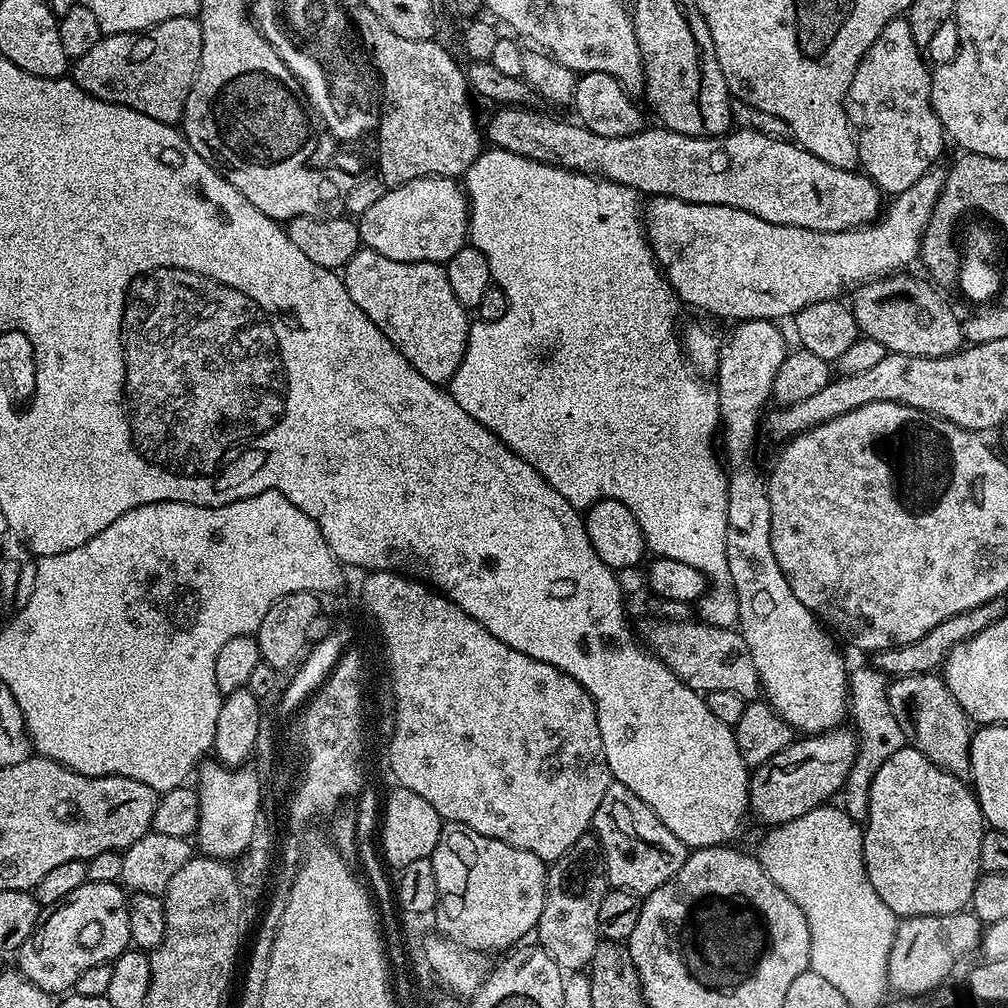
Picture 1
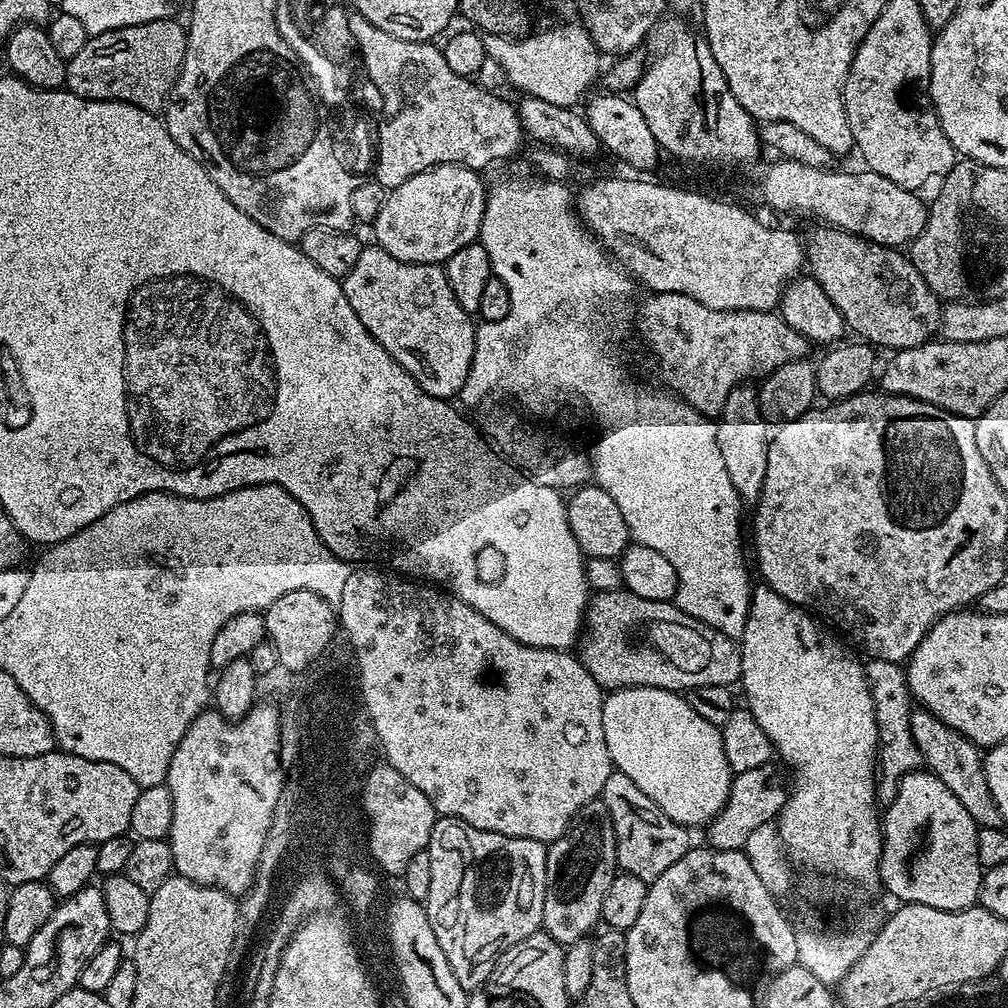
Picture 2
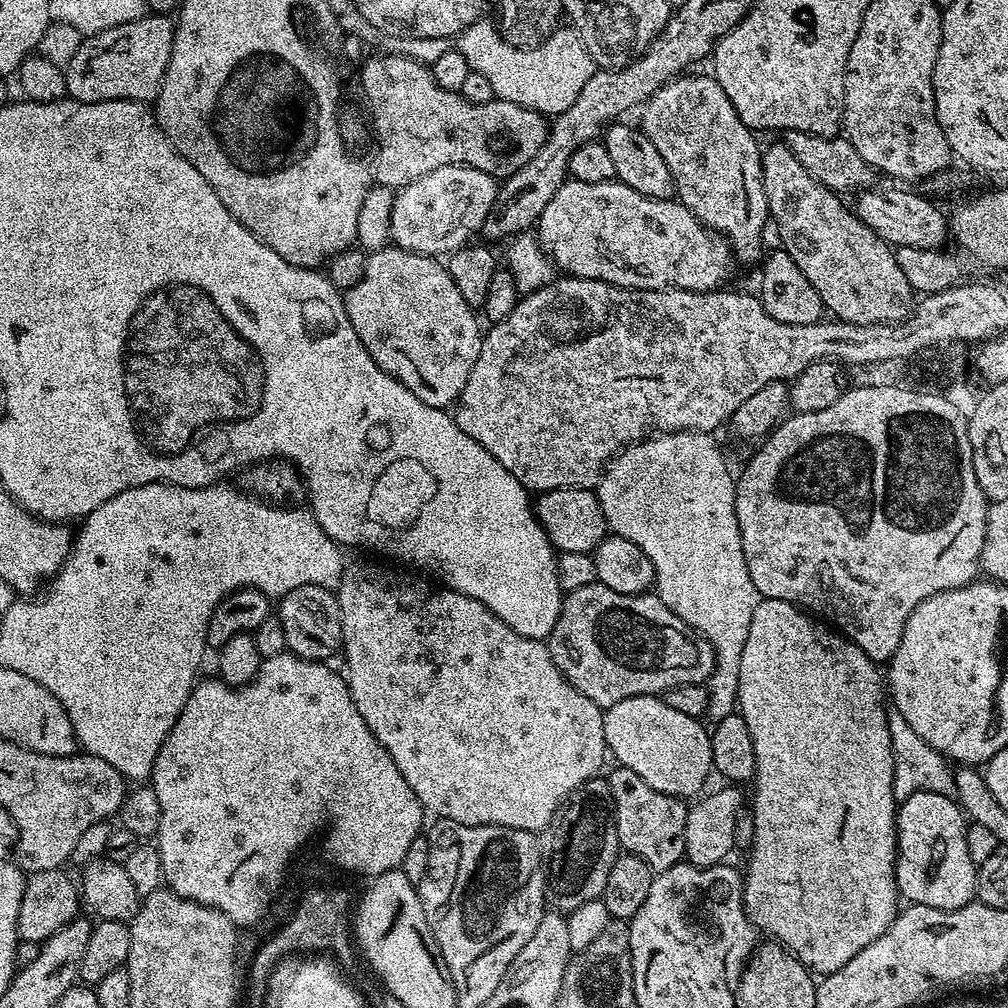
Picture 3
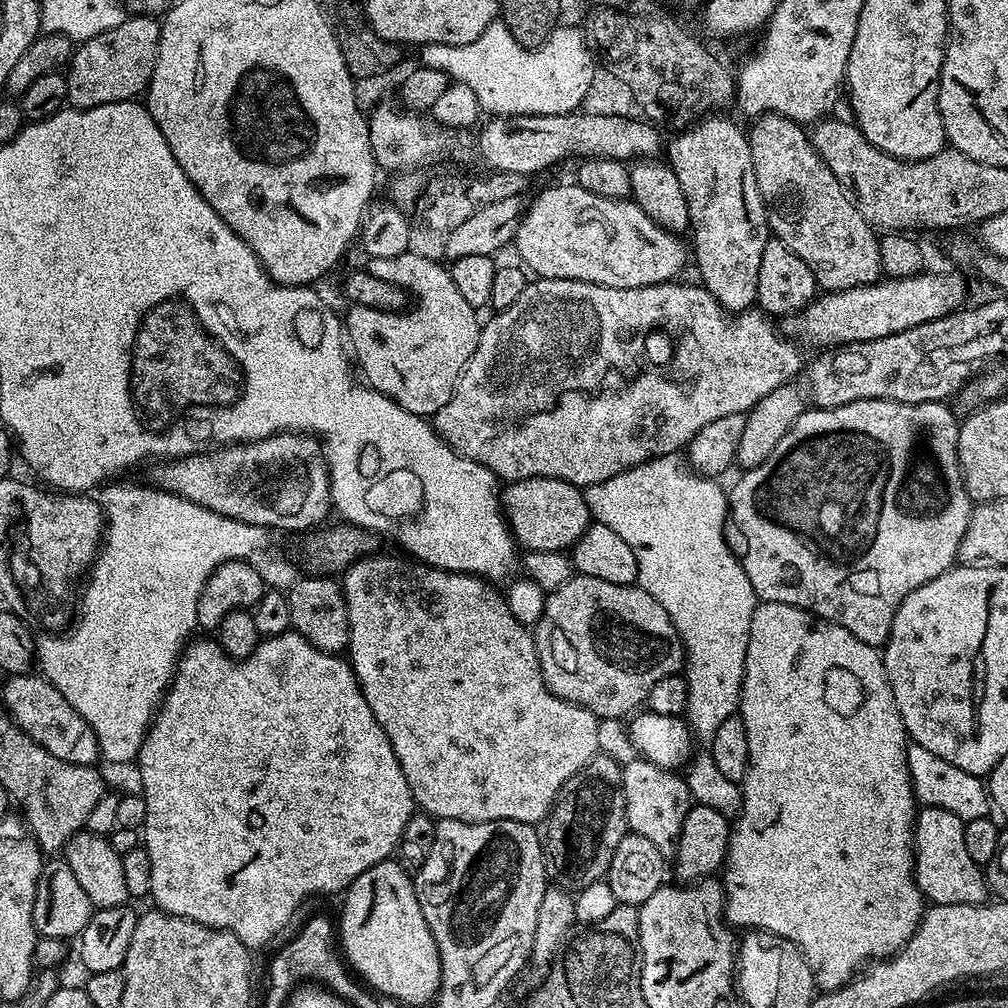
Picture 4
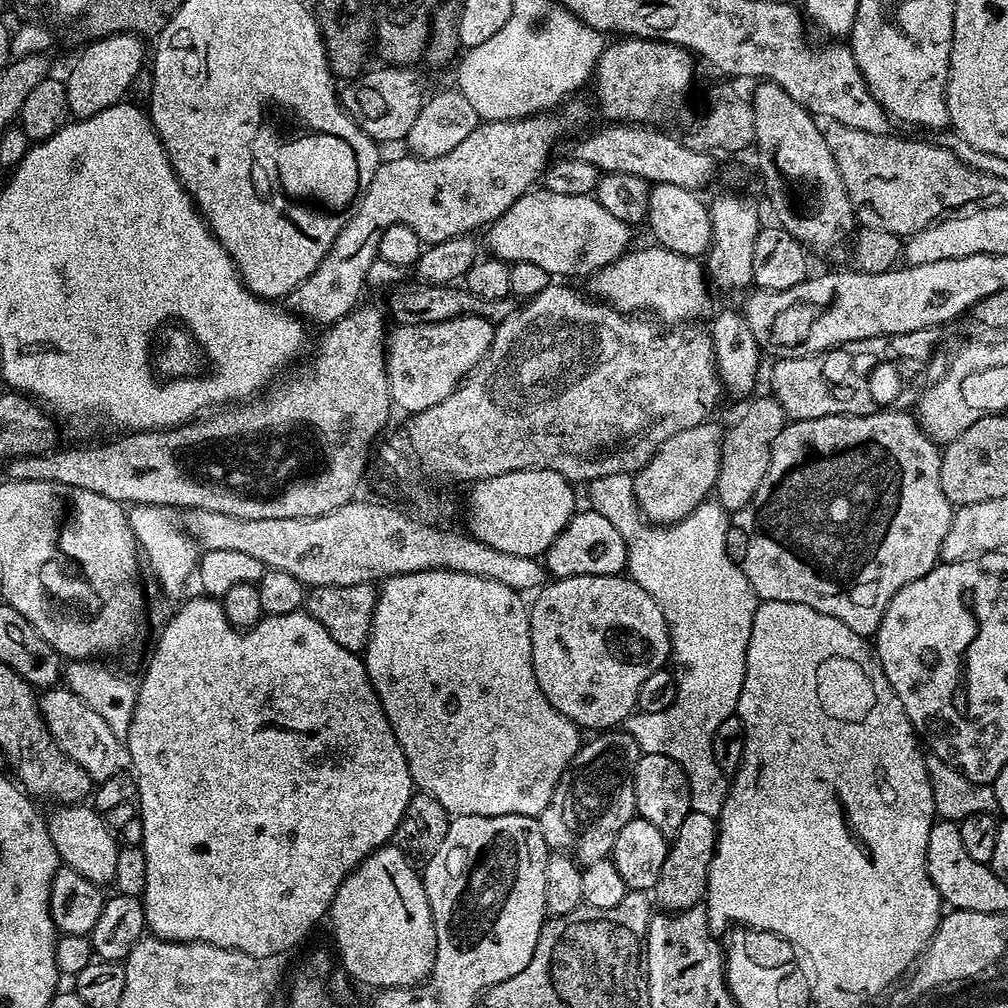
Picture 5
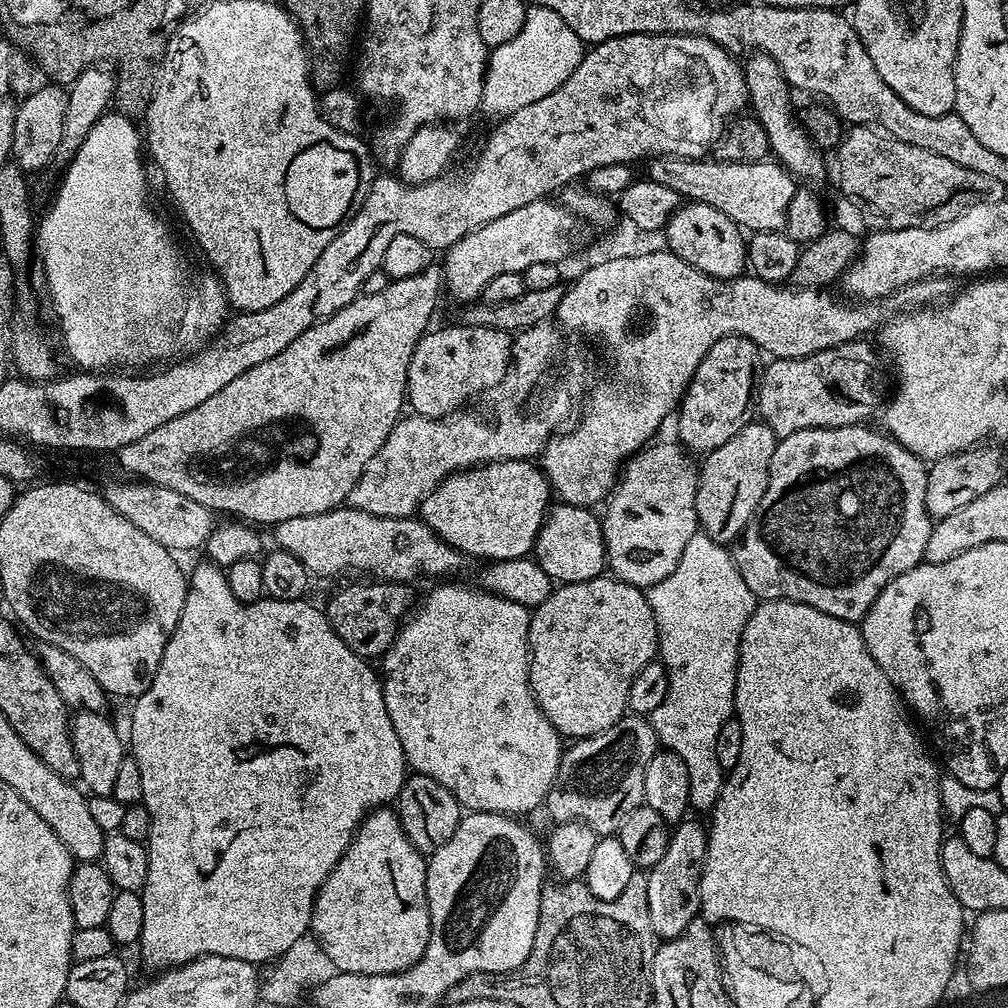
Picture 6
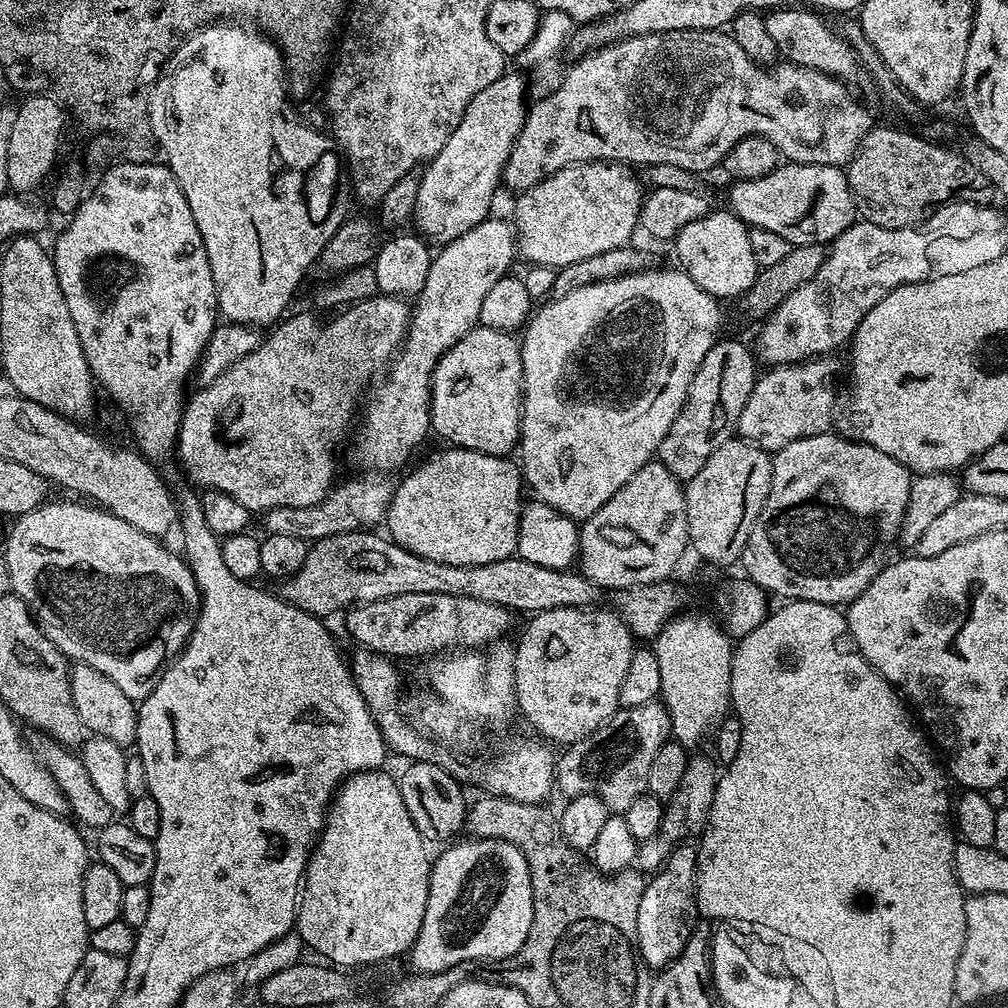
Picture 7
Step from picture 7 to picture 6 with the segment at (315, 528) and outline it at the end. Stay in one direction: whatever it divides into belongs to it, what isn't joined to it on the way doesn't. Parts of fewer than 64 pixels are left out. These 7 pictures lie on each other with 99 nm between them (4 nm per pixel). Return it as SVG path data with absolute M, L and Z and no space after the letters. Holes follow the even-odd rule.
M551 319L515 333L508 372L491 393L492 405L485 416L457 410L440 418L415 414L401 418L378 454L366 462L366 470L362 470L354 490L350 490L347 503L382 518L411 517L420 503L455 472L495 460L539 457L544 445L561 427L559 424L571 414L572 407L574 412L586 392L584 360L574 345L564 341L563 335Z

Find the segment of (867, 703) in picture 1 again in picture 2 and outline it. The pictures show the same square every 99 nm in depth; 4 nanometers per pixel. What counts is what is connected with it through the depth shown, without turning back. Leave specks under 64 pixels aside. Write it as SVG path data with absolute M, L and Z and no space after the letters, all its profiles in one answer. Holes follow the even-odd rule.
M869 659L864 664L870 698L874 700L874 718L878 730L876 759L878 761L878 800L887 806L894 802L894 794L906 774L917 771L922 761L920 751L910 730L910 715L914 701L908 690L908 674L900 664L889 660Z

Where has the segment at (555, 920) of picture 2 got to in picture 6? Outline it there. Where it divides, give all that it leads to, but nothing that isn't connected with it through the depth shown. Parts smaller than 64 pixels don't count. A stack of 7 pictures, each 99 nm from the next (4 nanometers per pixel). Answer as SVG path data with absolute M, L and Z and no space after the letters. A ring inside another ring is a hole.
M625 714L618 722L614 722L614 726L610 726L610 730L577 739L573 744L576 744L573 748L563 749L556 782L546 797L546 809L548 808L556 824L565 824L568 820L583 820L594 829L597 837L619 833L626 814L644 803L646 766L650 766L650 758L654 758L658 750L653 721L643 716Z

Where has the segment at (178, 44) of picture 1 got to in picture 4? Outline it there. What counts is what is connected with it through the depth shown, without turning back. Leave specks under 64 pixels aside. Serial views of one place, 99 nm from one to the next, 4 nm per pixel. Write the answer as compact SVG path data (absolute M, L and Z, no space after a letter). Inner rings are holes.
M132 14L114 30L106 30L94 38L83 41L73 51L70 63L66 68L68 82L68 104L74 108L93 108L106 106L119 100L130 100L147 93L148 84L154 74L154 62L158 58L158 42L160 41L161 21L154 16Z

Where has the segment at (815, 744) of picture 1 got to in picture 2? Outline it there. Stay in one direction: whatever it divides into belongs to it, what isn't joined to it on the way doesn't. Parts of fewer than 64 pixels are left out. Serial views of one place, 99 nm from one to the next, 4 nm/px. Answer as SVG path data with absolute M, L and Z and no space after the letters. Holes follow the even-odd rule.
M766 763L756 767L755 770L742 770L733 775L732 785L722 810L706 825L707 847L739 852L758 826L775 821L779 817L782 806L788 800L788 793L785 781L784 784L780 781L779 774L772 767L771 763Z

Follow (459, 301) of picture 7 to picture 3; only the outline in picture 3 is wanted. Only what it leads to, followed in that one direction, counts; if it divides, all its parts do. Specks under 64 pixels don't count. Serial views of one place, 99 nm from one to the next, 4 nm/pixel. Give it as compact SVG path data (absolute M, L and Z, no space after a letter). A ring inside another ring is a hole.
M571 178L565 180L564 185L558 190L558 194L554 194L554 198L550 198L546 210L542 210L539 220L534 225L534 232L548 259L559 271L560 268L564 271L561 273L582 280L601 280L619 288L645 288L655 292L660 291L661 288L677 288L678 290L690 290L691 292L710 292L719 289L723 285L720 283L727 278L728 271L731 270L732 264L734 265L732 249L728 247L727 240L722 236L717 236L711 228L704 227L698 217L686 205L675 198L659 200L658 198L650 198L646 194L638 194L638 190L620 183L615 178L606 182L582 182Z

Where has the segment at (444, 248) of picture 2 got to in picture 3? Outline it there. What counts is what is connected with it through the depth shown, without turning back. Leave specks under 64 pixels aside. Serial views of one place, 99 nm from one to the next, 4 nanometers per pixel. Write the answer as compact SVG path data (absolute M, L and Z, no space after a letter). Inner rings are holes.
M451 164L450 166L440 166L440 167L437 168L437 170L432 170L430 173L424 174L424 175L418 177L414 182L408 184L407 187L405 187L404 189L401 189L397 193L395 204L394 204L394 210L391 211L391 236L392 236L391 241L397 247L402 248L402 249L408 249L408 250L410 250L411 252L414 252L414 253L422 253L424 255L446 256L446 255L449 254L449 252L453 252L455 249L460 248L461 245L463 245L464 243L467 243L473 237L471 235L475 231L477 233L483 227L484 220L486 219L486 217L488 217L489 213L491 212L491 208L493 207L493 205L496 202L496 193L497 193L497 191L498 191L498 184L497 184L497 181L495 180L495 177L492 177L492 176L486 174L482 170L478 170L476 167L468 167L465 164Z

